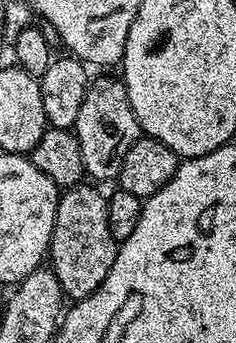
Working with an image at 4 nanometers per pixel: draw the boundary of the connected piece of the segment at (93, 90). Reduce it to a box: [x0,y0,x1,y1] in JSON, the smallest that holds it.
[74,77,142,183]

